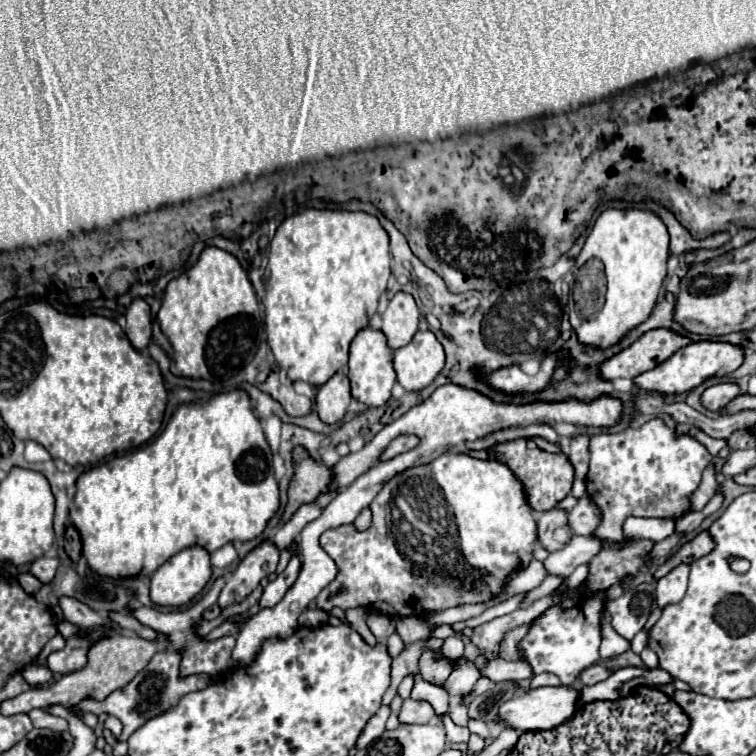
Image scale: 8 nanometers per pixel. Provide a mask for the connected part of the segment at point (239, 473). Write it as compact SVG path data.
M232 390L216 394L206 402L180 404L166 428L148 444L82 472L76 480L72 520L82 536L82 554L88 566L98 574L120 578L136 576L142 570L148 576L172 554L194 544L214 552L226 542L254 540L262 534L278 506L272 450L254 416L248 394Z

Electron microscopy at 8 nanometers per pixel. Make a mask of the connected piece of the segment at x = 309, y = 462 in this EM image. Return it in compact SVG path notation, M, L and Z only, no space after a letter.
M302 446L292 450L294 474L288 486L288 504L282 514L282 522L290 520L292 514L304 506L318 500L320 494L328 492L334 482L334 472L322 460L314 460Z

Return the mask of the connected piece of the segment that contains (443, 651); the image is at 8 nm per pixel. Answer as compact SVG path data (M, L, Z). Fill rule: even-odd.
M448 636L448 638L444 640L444 646L438 650L438 654L440 654L440 656L446 656L446 658L450 658L450 660L462 658L462 656L464 656L464 642L462 642L462 638L458 638L458 636Z

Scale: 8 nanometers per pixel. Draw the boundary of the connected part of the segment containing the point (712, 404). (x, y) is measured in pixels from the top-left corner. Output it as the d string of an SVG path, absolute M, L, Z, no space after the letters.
M720 382L720 384L714 384L714 386L710 386L710 388L704 390L704 394L702 394L702 404L704 404L708 410L718 410L718 408L726 406L736 394L738 394L738 386L736 386L736 384Z

